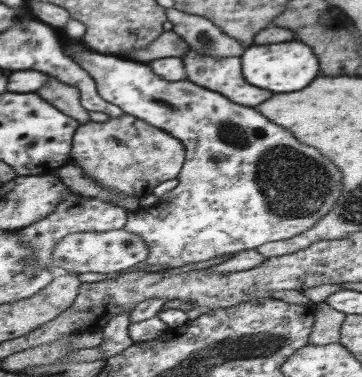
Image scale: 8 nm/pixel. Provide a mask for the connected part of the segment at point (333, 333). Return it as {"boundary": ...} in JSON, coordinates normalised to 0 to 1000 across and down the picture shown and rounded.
{"boundary":[[[898,801],[870,806],[867,859],[856,870],[854,907],[867,915],[931,910],[942,897],[948,828],[931,828]]]}

